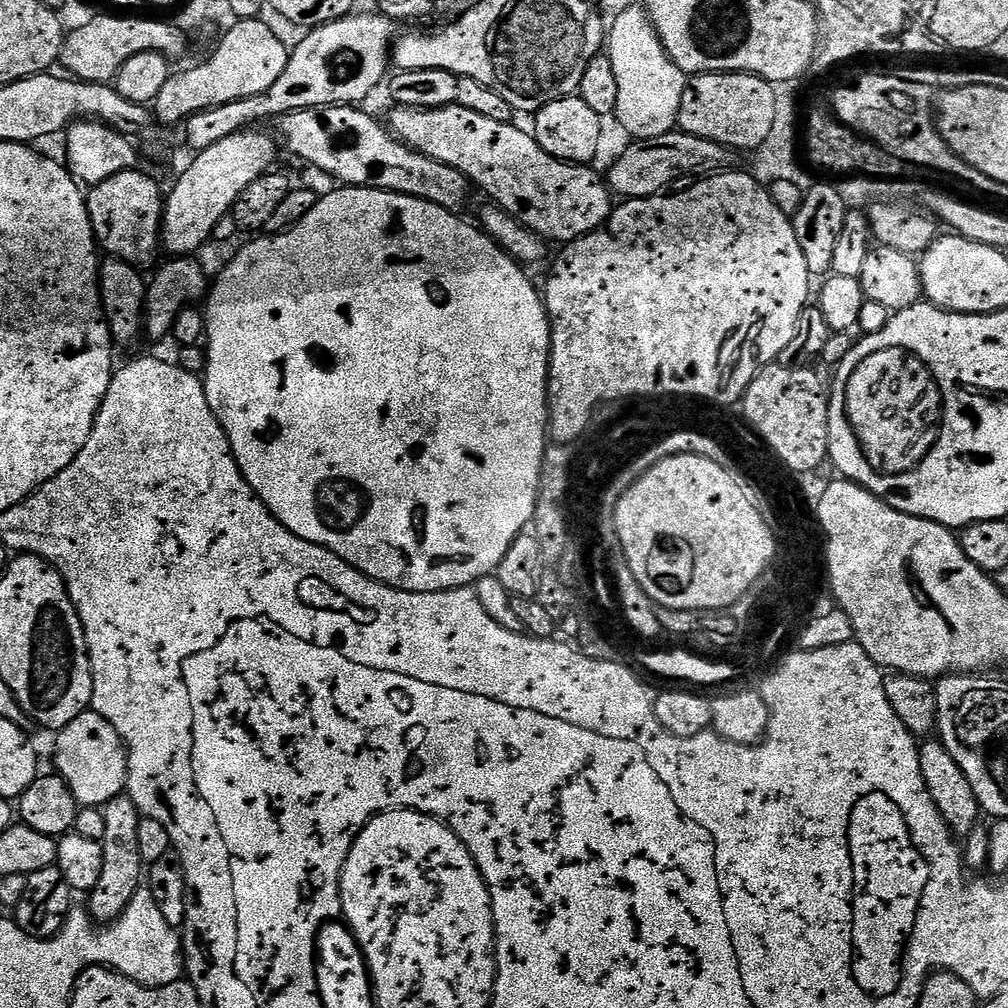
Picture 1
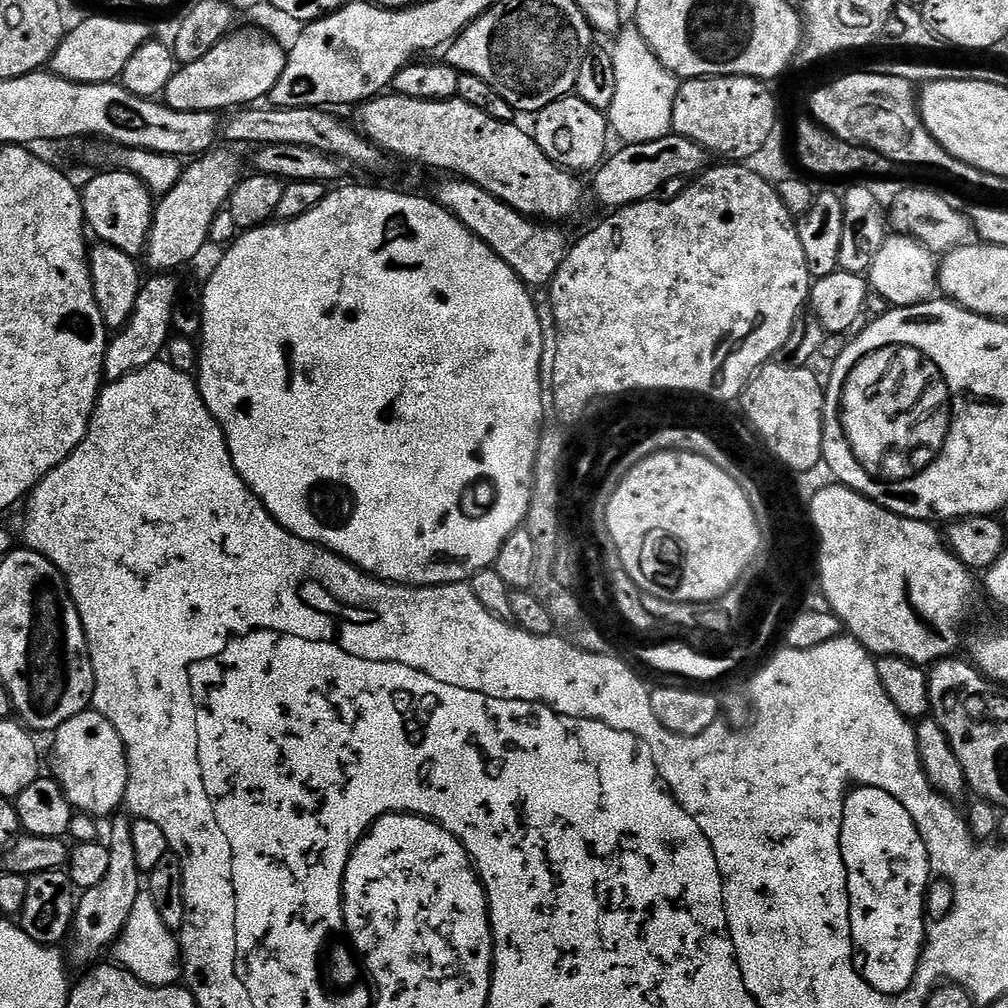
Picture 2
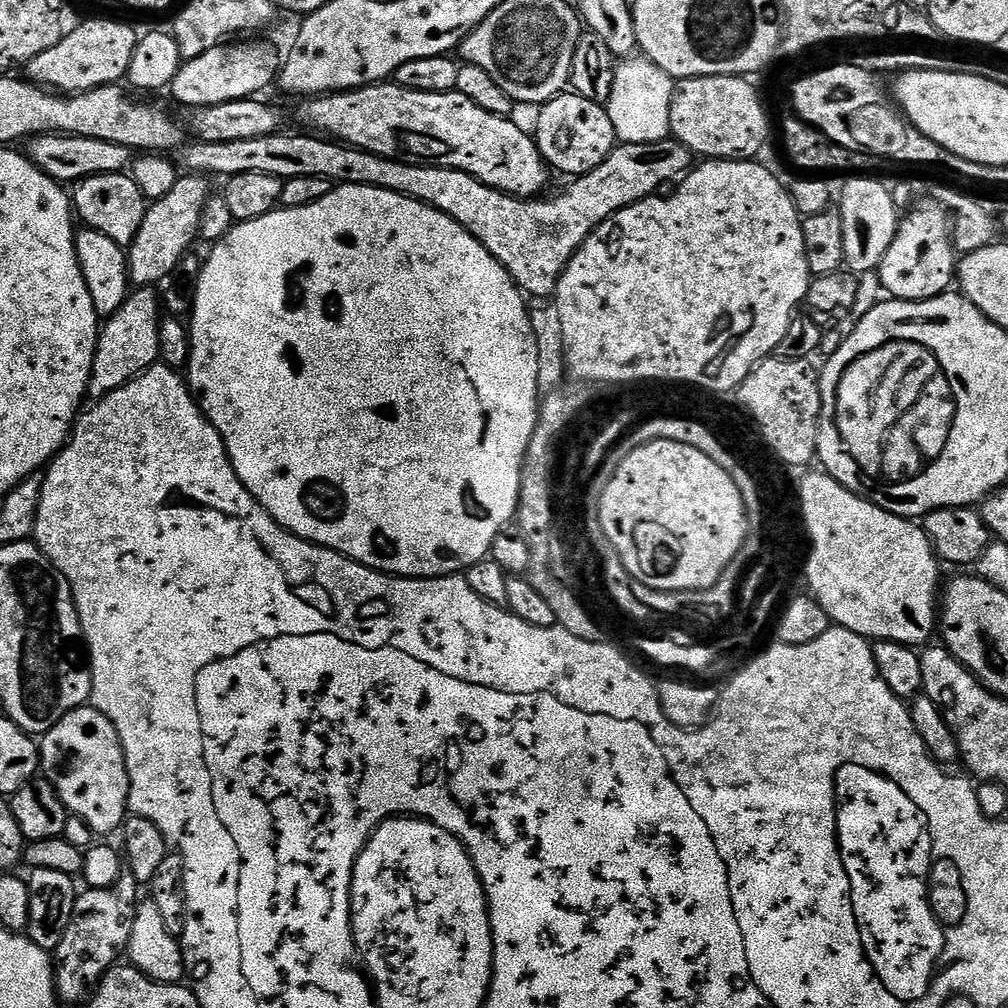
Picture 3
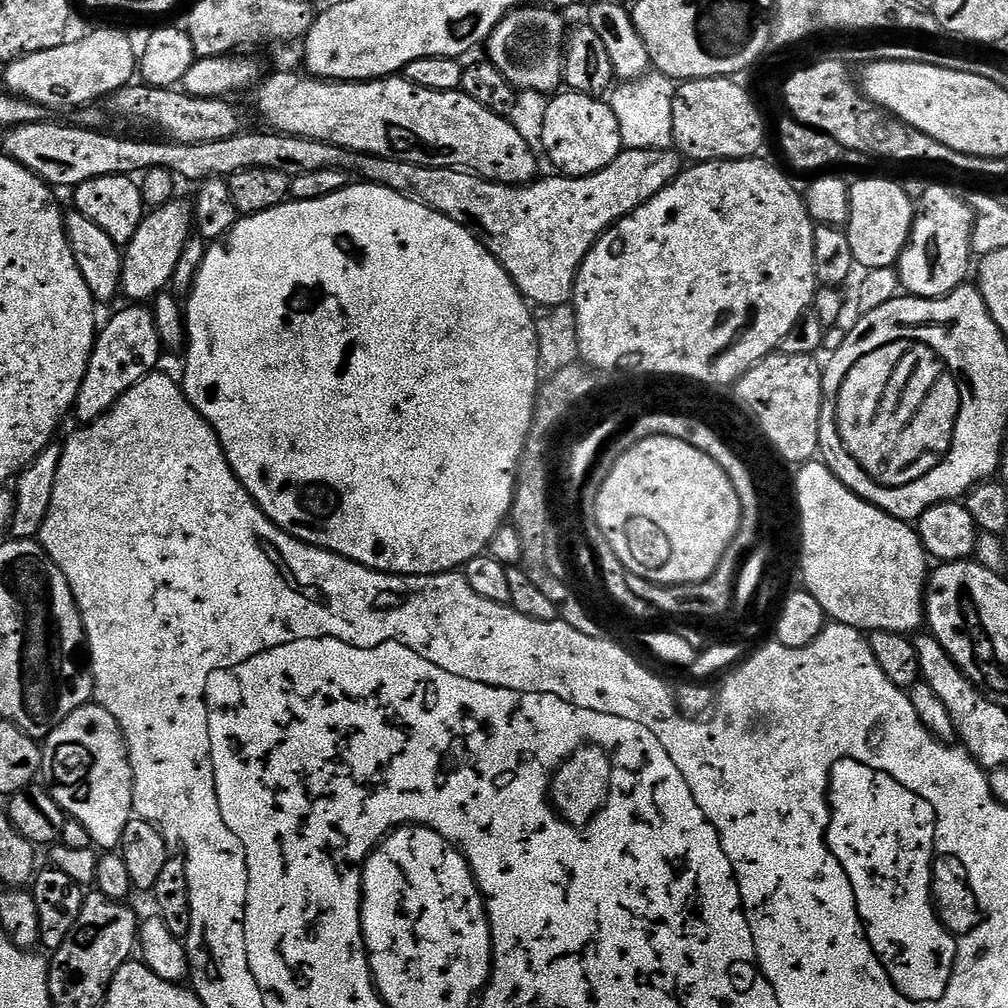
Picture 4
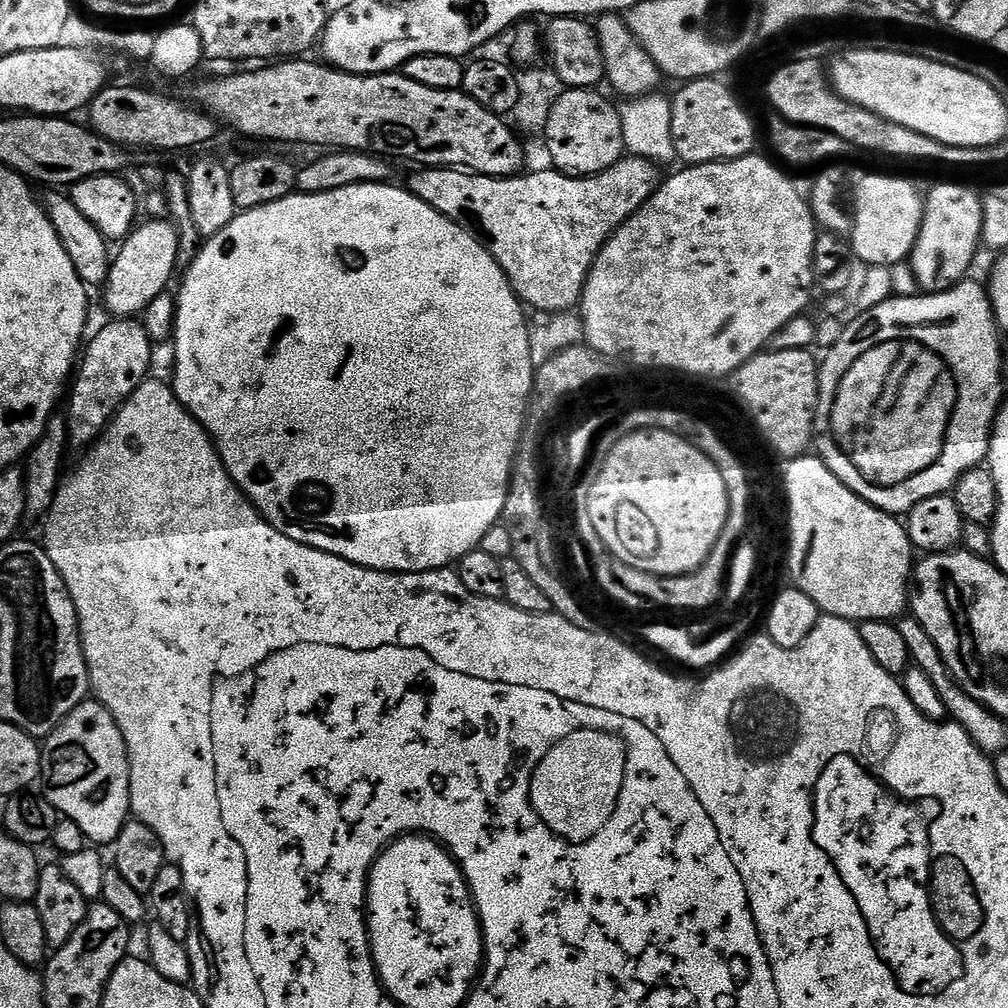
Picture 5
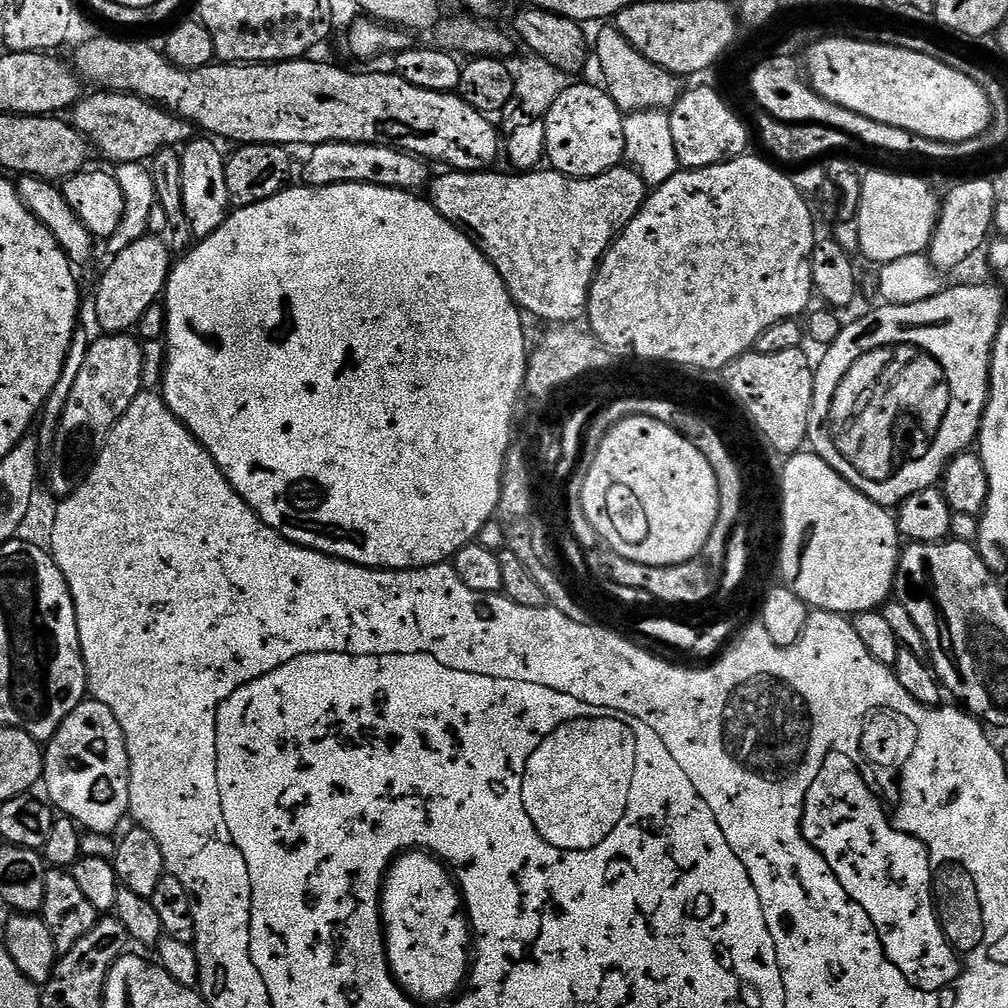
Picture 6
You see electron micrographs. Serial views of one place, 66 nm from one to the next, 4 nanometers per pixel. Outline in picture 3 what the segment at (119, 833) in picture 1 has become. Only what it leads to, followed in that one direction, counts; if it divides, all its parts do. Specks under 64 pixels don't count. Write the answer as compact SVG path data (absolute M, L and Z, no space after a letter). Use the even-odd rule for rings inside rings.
M124 870L113 888L88 888L77 895L70 926L66 926L66 934L62 934L62 942L54 950L56 995L61 1005L83 1005L100 979L119 961L116 959L127 953L136 921L136 891L135 878Z

